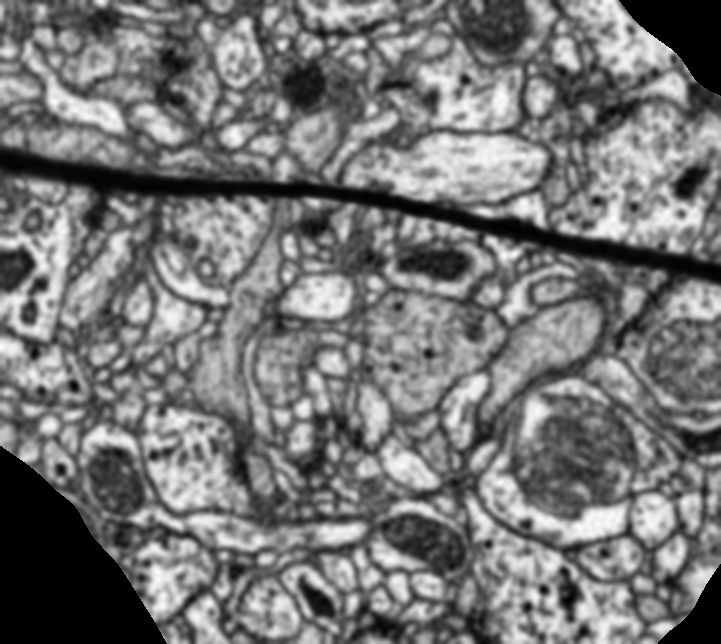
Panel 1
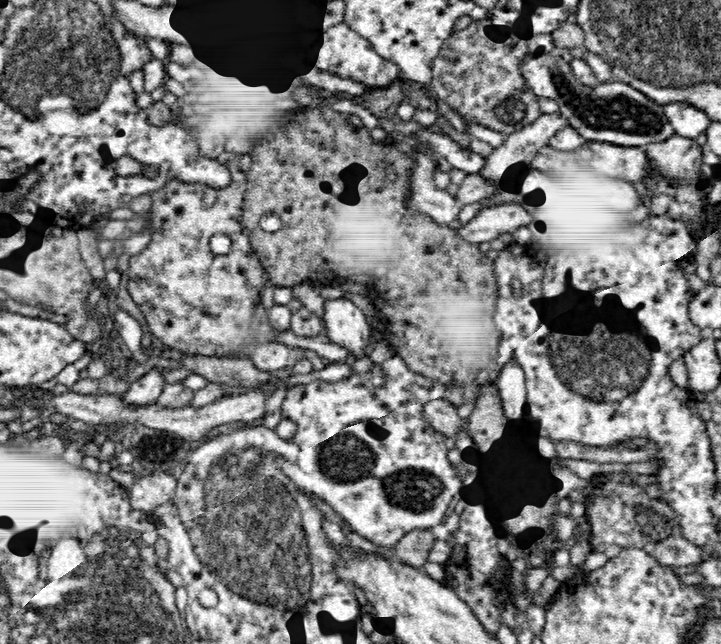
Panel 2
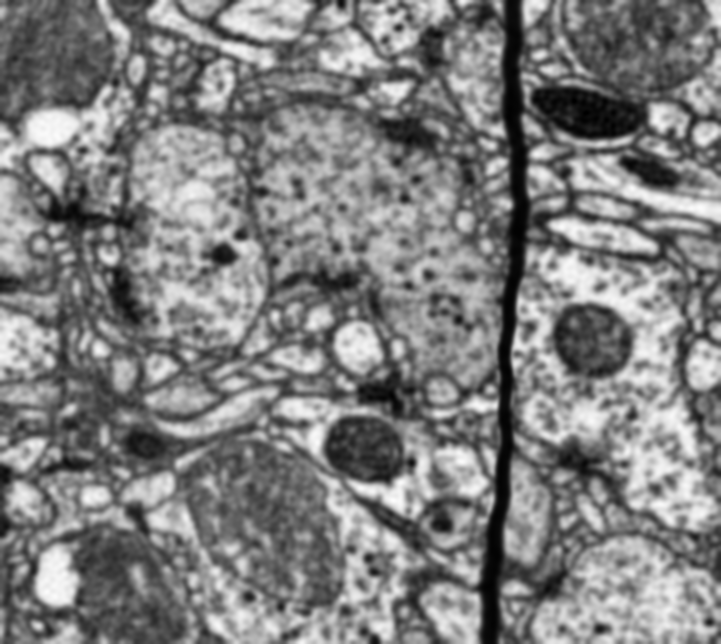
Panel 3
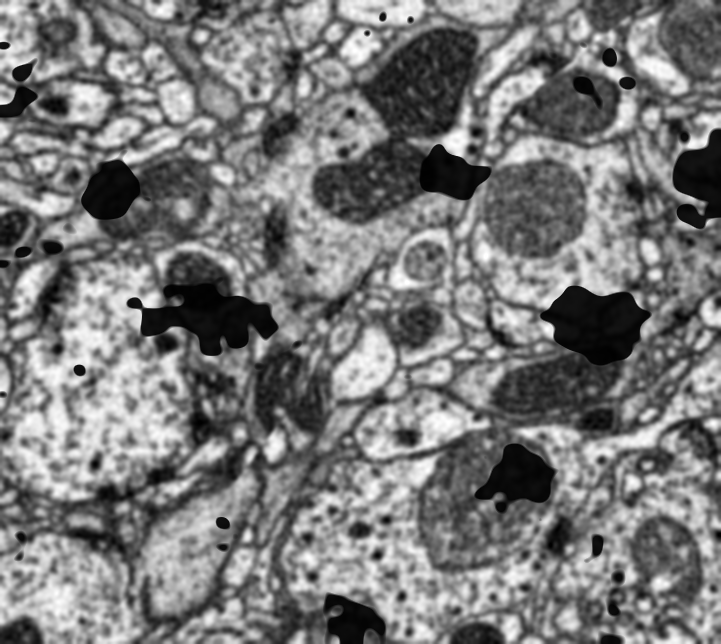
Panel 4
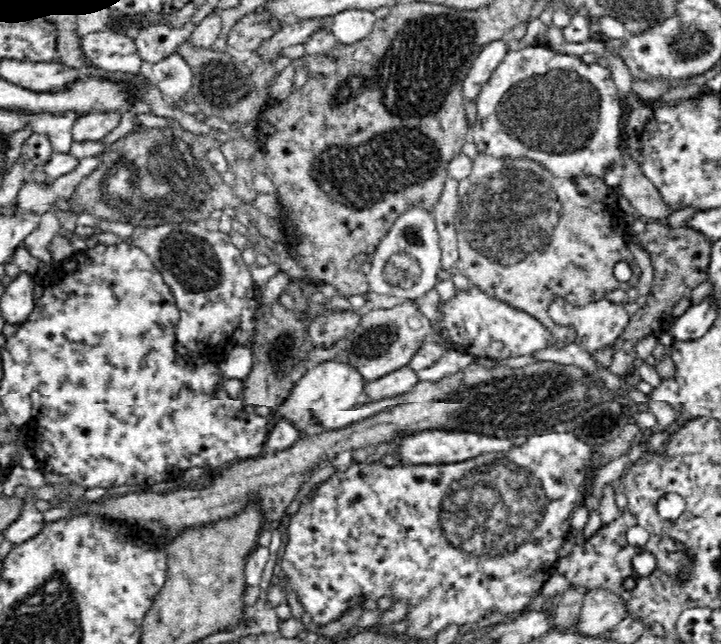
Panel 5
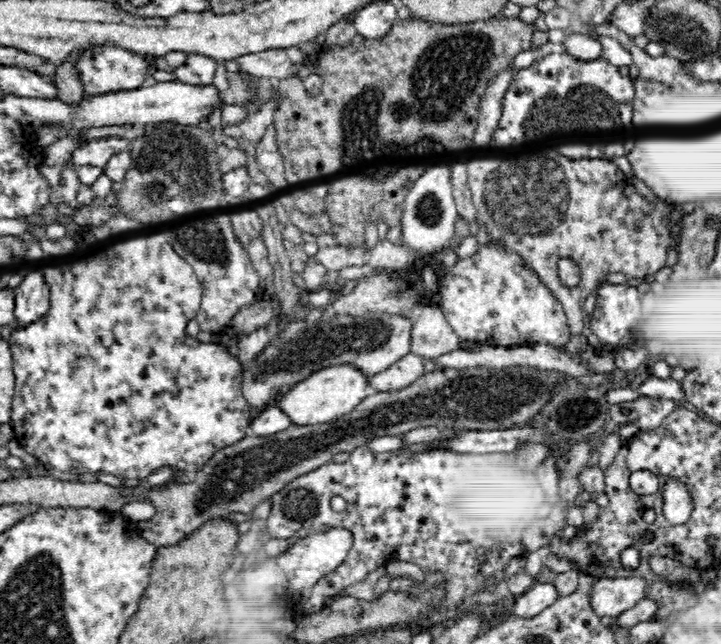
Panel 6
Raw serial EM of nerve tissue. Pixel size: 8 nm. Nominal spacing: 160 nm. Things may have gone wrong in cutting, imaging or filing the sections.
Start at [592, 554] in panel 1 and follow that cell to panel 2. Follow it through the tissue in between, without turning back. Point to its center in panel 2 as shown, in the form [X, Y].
[712, 307]

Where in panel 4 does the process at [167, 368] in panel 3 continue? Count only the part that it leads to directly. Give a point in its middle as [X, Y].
[522, 326]

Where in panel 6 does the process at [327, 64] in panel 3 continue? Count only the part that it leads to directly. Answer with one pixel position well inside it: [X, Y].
[376, 20]

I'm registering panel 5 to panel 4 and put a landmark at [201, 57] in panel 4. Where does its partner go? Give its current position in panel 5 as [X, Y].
[194, 46]

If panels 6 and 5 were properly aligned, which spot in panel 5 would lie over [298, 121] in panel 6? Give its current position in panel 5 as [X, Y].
[278, 107]

